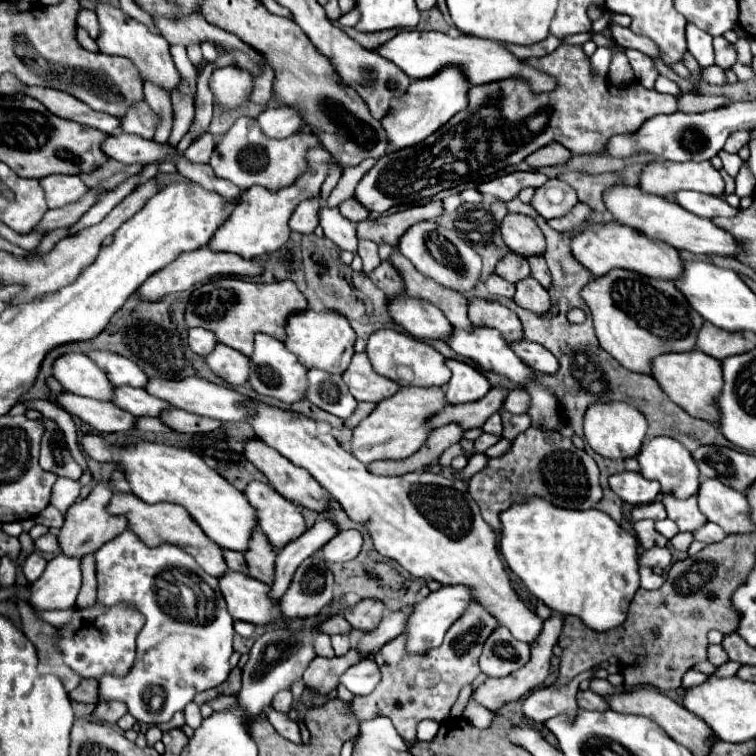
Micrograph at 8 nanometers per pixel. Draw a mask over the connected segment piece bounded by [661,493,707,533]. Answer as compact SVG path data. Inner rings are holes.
M663 493L661 503L665 505L667 517L679 525L679 531L691 531L693 533L693 529L699 529L699 525L707 521L707 517L697 507L695 495L689 499L675 499L673 495Z

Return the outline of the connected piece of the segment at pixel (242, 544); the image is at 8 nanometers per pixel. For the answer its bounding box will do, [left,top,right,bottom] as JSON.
[81,435,259,553]

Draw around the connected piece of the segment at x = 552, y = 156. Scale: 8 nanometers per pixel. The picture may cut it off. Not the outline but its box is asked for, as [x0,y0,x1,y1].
[525,143,571,169]

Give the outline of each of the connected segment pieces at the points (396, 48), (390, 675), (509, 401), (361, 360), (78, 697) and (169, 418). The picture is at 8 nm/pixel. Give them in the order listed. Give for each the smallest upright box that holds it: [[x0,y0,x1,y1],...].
[[375,29,555,93],[351,603,499,743],[503,389,531,413],[343,353,399,403],[69,679,97,703],[159,407,221,433]]

